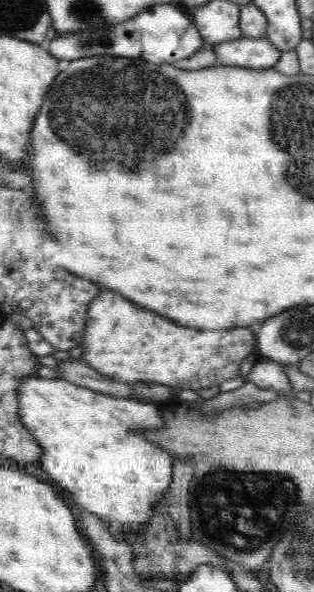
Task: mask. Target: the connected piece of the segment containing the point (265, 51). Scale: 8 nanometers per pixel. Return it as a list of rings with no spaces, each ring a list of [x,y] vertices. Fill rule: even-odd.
[[[267,38],[226,41],[214,44],[213,51],[217,56],[216,66],[238,66],[255,70],[272,68],[281,57],[280,49]]]

